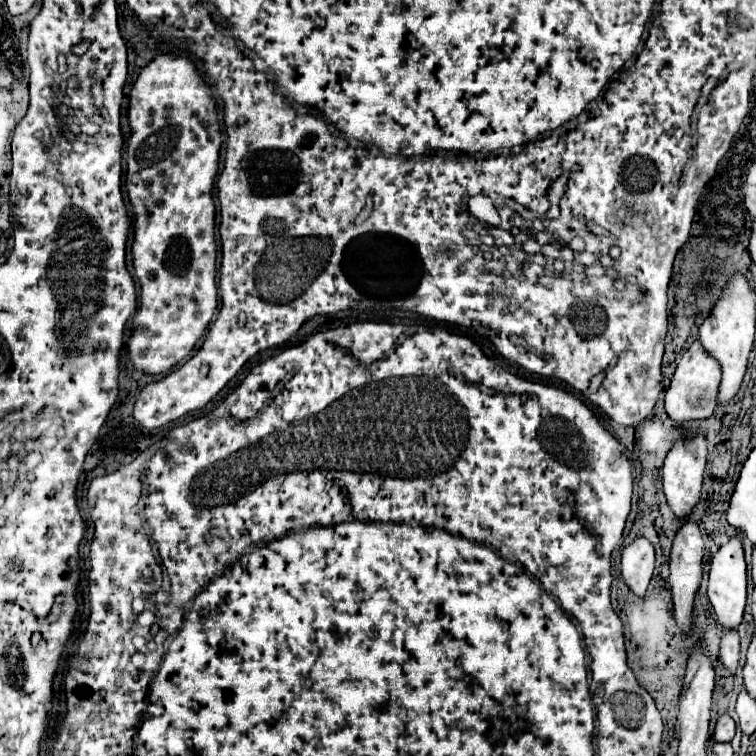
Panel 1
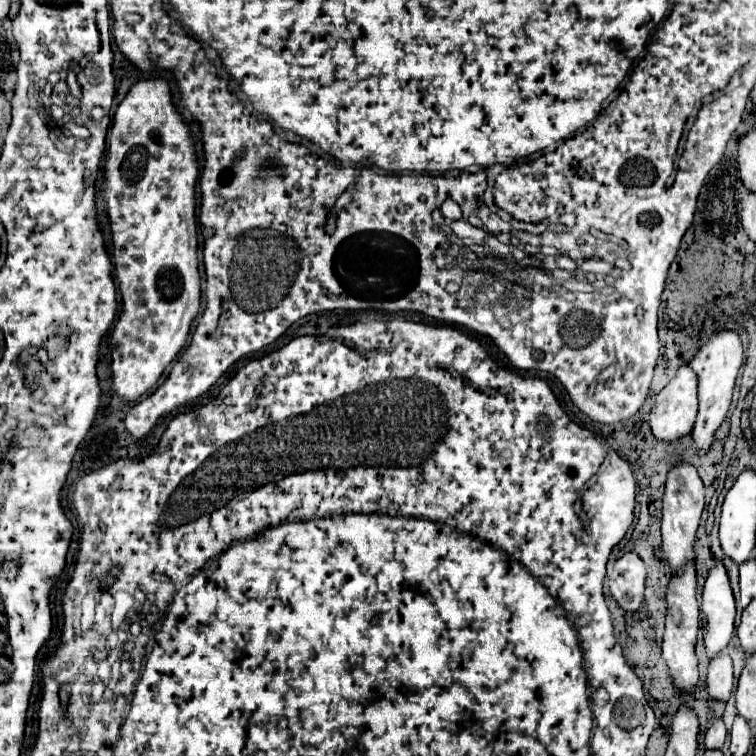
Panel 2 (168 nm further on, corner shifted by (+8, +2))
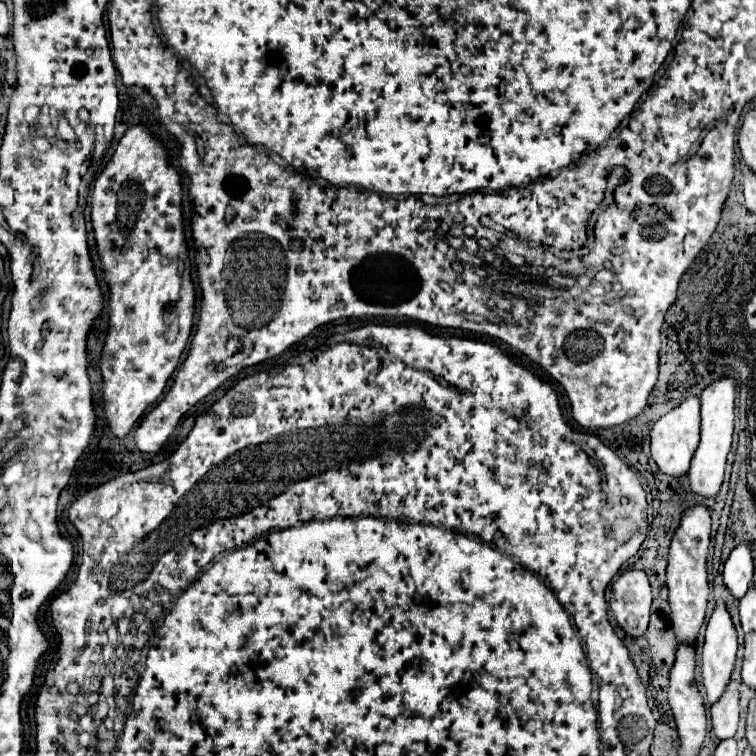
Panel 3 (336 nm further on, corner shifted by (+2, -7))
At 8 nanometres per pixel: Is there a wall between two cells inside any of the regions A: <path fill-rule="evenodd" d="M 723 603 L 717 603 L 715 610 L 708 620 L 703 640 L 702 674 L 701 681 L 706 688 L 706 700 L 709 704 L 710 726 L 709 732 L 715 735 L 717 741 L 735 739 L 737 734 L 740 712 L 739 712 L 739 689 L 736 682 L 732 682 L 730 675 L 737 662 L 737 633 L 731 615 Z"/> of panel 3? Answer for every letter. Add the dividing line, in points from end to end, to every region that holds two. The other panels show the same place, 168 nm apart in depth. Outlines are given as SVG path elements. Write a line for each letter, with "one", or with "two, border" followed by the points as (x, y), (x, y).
A: two, border (731, 681), (722, 694), (711, 707)

